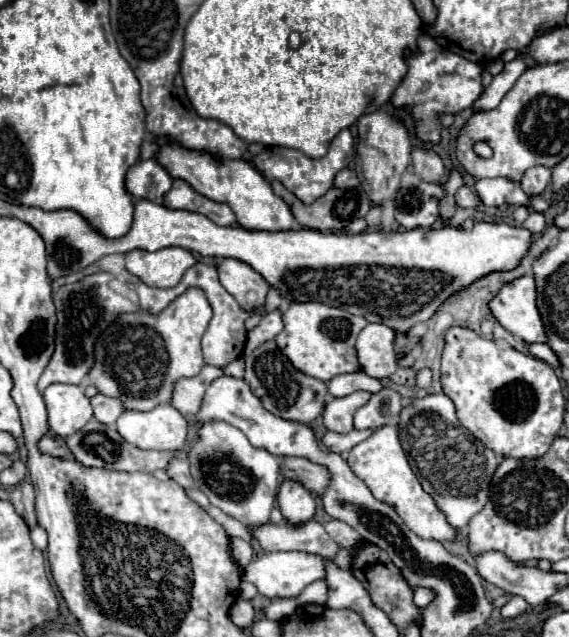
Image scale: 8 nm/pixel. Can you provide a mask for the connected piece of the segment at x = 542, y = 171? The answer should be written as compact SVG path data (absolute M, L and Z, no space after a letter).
M537 165L537 167L525 171L521 185L523 185L523 191L527 195L539 195L549 185L549 179L551 179L551 169Z

